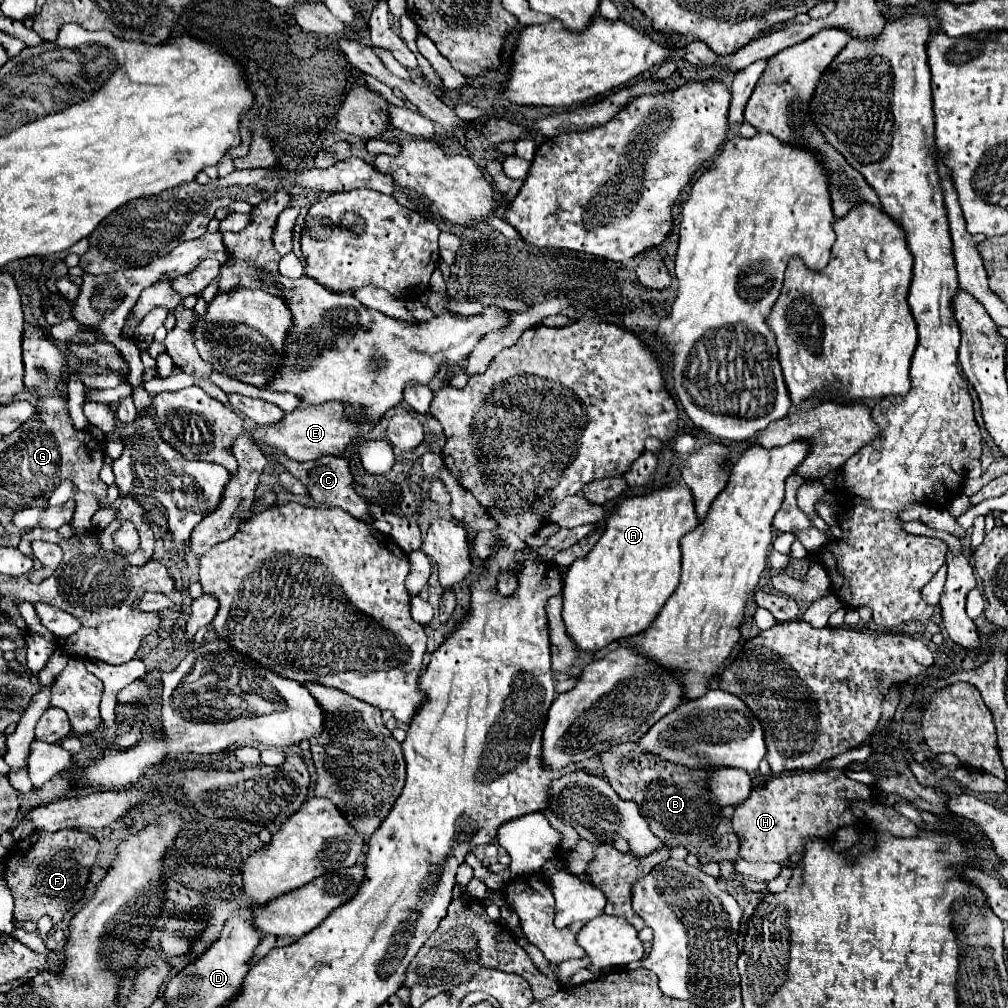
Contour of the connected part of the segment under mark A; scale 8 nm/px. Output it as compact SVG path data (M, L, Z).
M672 483L650 495L630 497L622 501L614 513L606 519L606 529L600 541L586 557L576 559L564 577L564 609L562 619L566 633L580 651L596 653L612 641L638 635L652 625L668 597L680 583L680 545L678 541L698 525L694 513L694 499L686 485Z

